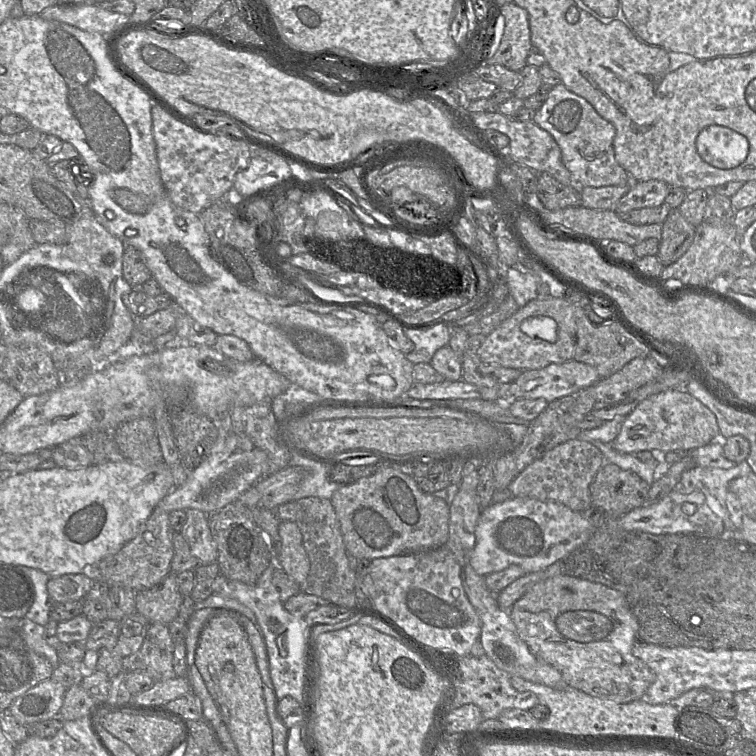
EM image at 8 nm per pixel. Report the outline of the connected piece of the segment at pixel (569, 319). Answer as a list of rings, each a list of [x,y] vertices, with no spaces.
[[[564,297],[536,298],[519,307],[485,337],[478,349],[478,357],[482,363],[526,371],[569,361],[573,359],[575,347],[573,305]]]

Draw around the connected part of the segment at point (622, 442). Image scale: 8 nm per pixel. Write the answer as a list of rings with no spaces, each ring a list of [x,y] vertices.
[[[668,389],[642,400],[625,418],[621,430],[612,442],[615,450],[625,454],[639,451],[688,452],[709,444],[720,434],[714,413],[687,391]]]

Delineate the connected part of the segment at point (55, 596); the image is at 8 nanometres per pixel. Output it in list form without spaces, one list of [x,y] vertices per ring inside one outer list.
[[[84,573],[49,578],[47,591],[54,602],[82,600],[91,588],[91,579]]]

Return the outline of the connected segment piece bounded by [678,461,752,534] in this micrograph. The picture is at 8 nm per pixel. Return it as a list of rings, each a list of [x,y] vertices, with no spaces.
[[[747,461],[730,469],[695,467],[681,476],[678,488],[685,493],[699,491],[705,496],[709,508],[723,520],[726,534],[731,529],[725,504],[729,483],[738,477],[752,473]]]

